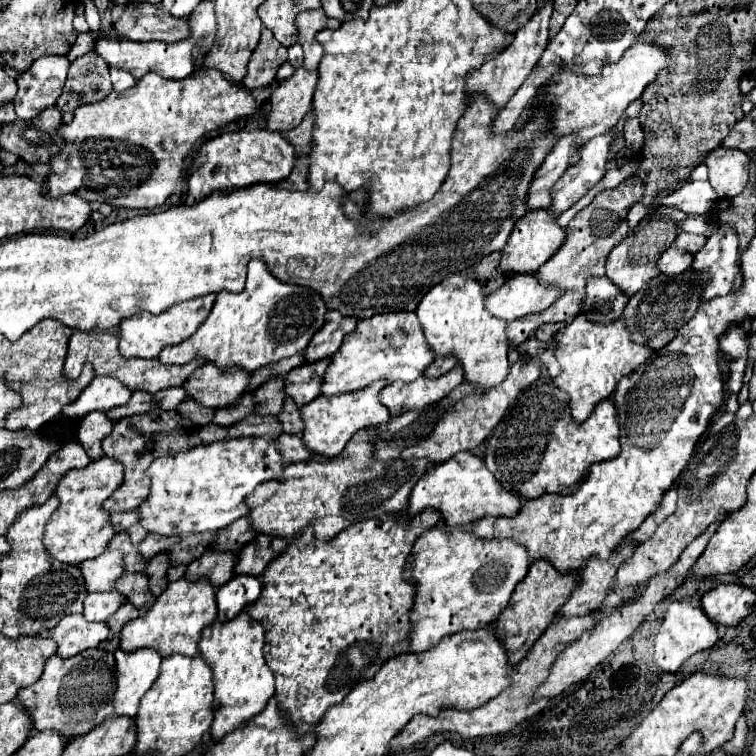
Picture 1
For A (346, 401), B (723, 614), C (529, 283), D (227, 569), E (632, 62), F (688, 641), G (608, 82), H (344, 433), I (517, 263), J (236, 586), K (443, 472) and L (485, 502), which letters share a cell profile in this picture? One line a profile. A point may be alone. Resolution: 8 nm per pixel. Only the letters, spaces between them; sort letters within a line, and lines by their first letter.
A H
B
C
D
E G
F
I
J
K L

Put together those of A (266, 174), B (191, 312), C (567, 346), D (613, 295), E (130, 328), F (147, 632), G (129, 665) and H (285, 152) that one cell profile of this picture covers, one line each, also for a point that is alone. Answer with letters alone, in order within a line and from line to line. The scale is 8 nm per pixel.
A H
B E
C
D
F
G

